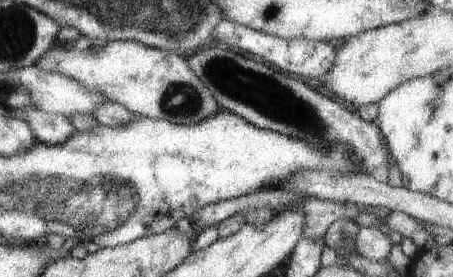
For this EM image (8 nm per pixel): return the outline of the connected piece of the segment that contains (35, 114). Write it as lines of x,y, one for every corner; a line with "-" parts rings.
29,110
24,122
33,130
35,141
41,144
61,144
75,134
73,124
63,114

